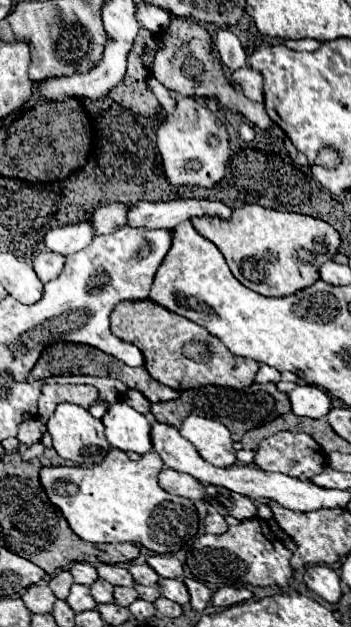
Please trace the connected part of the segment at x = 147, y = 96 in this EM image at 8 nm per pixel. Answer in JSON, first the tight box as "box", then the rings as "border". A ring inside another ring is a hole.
{"box":[111,28,163,116],"border":[[[145,28],[139,30],[139,34],[133,40],[133,48],[129,52],[125,78],[111,90],[113,92],[111,98],[115,102],[141,116],[155,116],[161,112],[155,94],[147,86],[147,78],[151,76],[151,64],[153,64],[151,58],[161,48],[163,48],[161,34],[153,34]],[[147,44],[155,44],[155,50],[149,50]]]}

